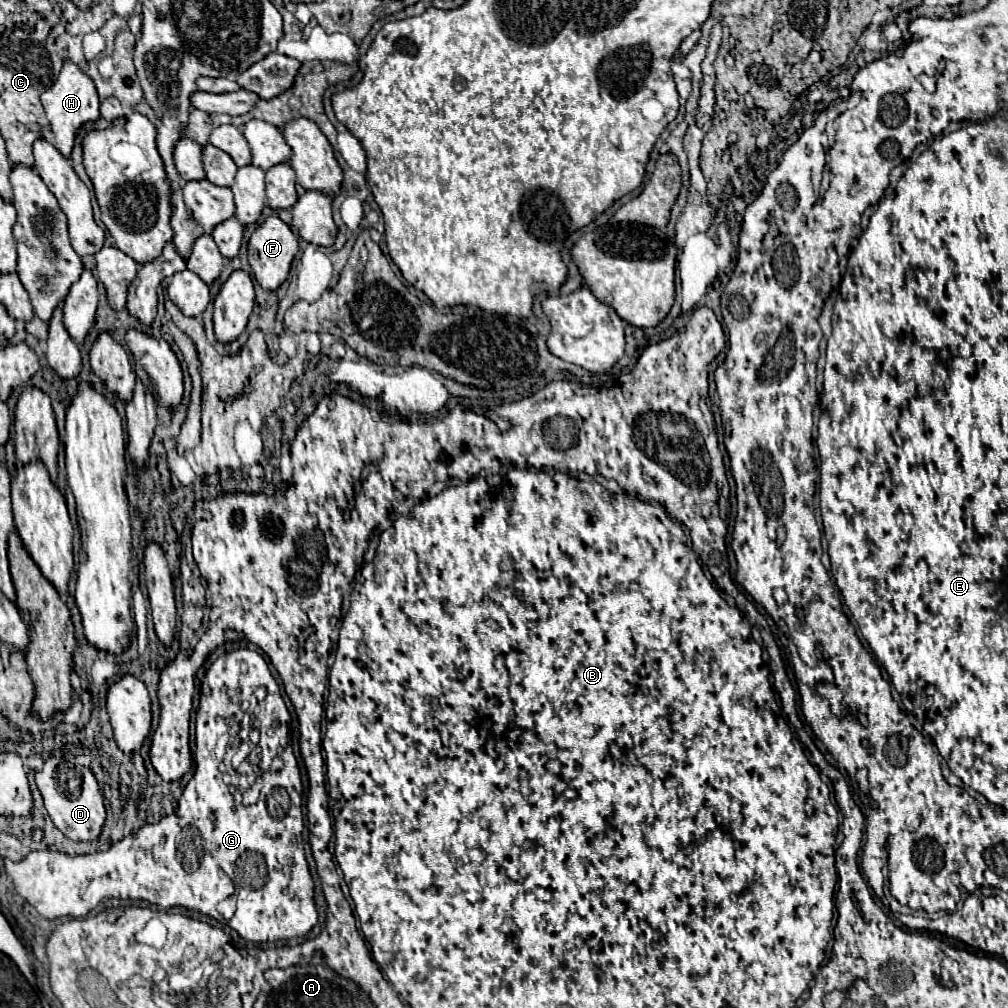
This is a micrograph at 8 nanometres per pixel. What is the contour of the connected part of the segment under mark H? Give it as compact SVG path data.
M65 59L57 81L41 95L41 103L43 103L47 119L51 123L51 131L53 131L53 137L55 137L55 147L65 157L69 157L69 153L73 149L73 139L75 139L77 129L87 121L99 119L99 97L97 97L97 89L95 89L93 79L87 73L83 73L73 61Z

